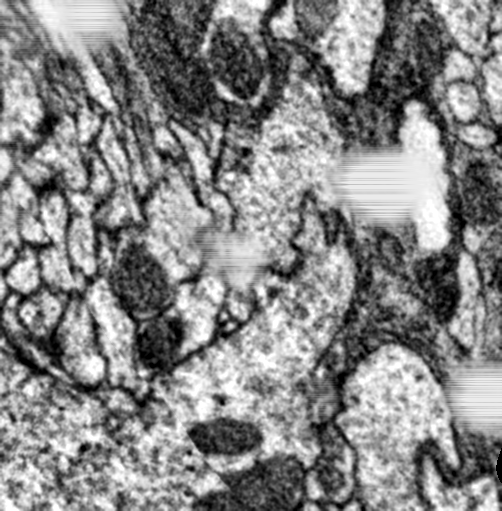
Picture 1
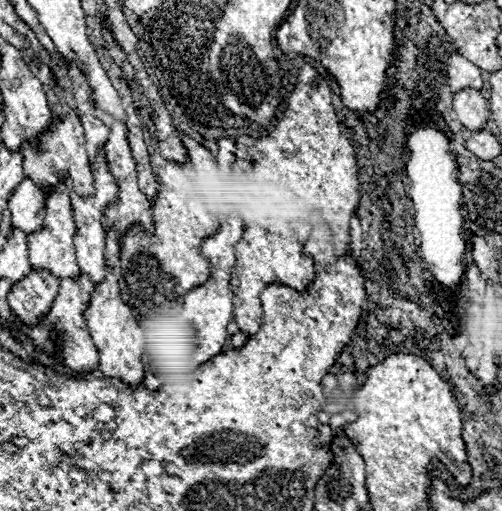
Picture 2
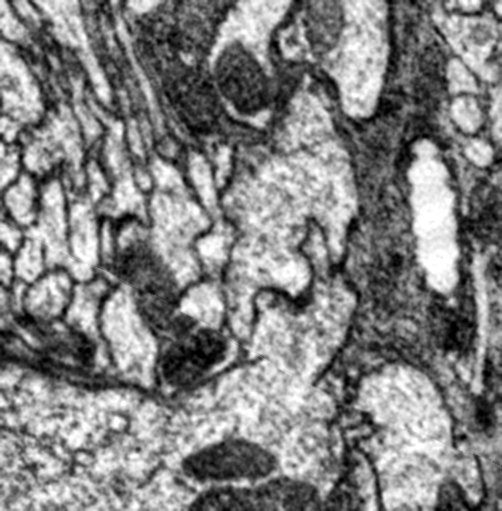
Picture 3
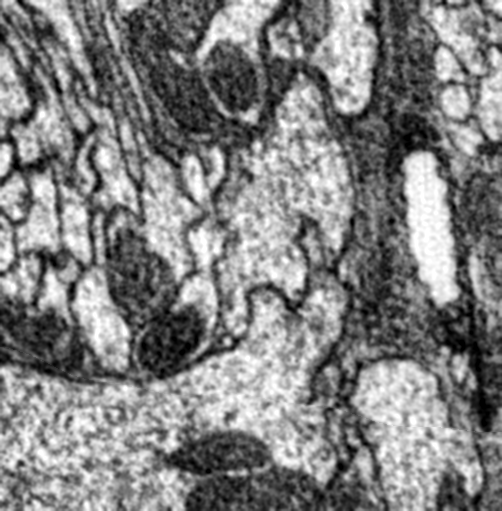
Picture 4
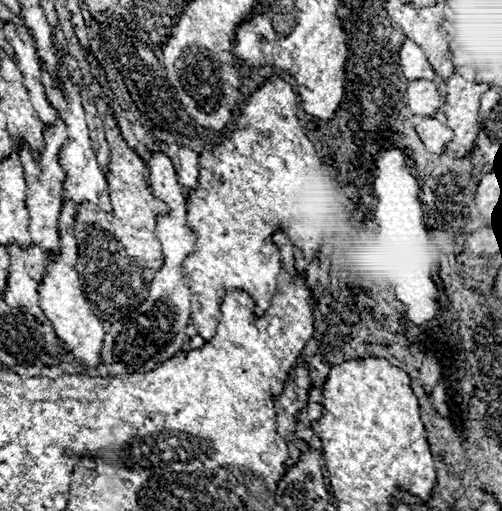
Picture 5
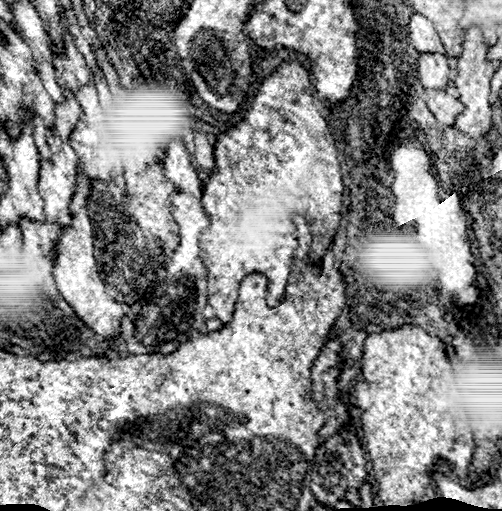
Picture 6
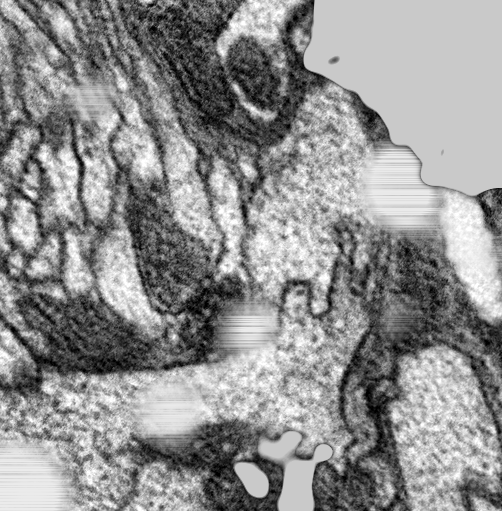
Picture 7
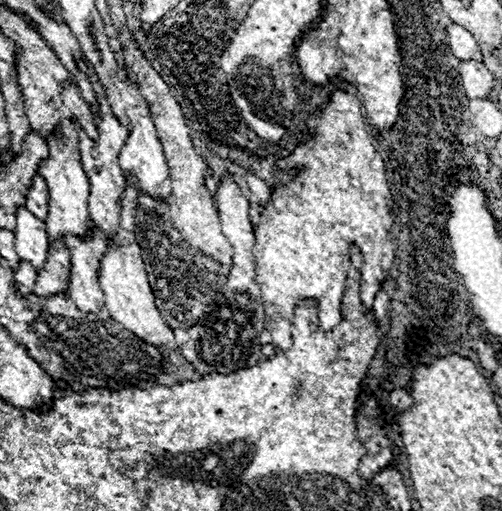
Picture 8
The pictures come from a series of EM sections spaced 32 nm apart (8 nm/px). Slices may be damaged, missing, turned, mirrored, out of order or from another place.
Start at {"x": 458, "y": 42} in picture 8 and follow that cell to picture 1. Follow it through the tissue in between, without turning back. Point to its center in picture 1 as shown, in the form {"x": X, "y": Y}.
{"x": 455, "y": 65}

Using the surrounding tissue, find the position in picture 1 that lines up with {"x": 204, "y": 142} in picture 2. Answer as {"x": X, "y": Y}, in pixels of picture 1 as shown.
{"x": 195, "y": 132}

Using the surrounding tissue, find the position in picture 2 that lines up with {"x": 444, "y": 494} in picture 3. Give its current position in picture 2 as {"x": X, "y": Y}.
{"x": 432, "y": 478}

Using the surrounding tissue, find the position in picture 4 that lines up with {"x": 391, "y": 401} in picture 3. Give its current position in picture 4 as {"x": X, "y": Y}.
{"x": 388, "y": 393}

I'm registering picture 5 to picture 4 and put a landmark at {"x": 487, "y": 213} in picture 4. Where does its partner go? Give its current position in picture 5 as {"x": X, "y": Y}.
{"x": 458, "y": 211}

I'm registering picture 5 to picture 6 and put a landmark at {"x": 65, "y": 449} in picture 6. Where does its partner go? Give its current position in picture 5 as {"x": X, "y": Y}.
{"x": 27, "y": 476}

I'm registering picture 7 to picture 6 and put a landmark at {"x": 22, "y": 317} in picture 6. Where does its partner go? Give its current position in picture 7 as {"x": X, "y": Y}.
{"x": 67, "y": 329}

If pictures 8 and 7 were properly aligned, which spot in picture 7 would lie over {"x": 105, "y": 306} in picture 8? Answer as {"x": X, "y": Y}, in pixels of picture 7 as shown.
{"x": 95, "y": 289}

